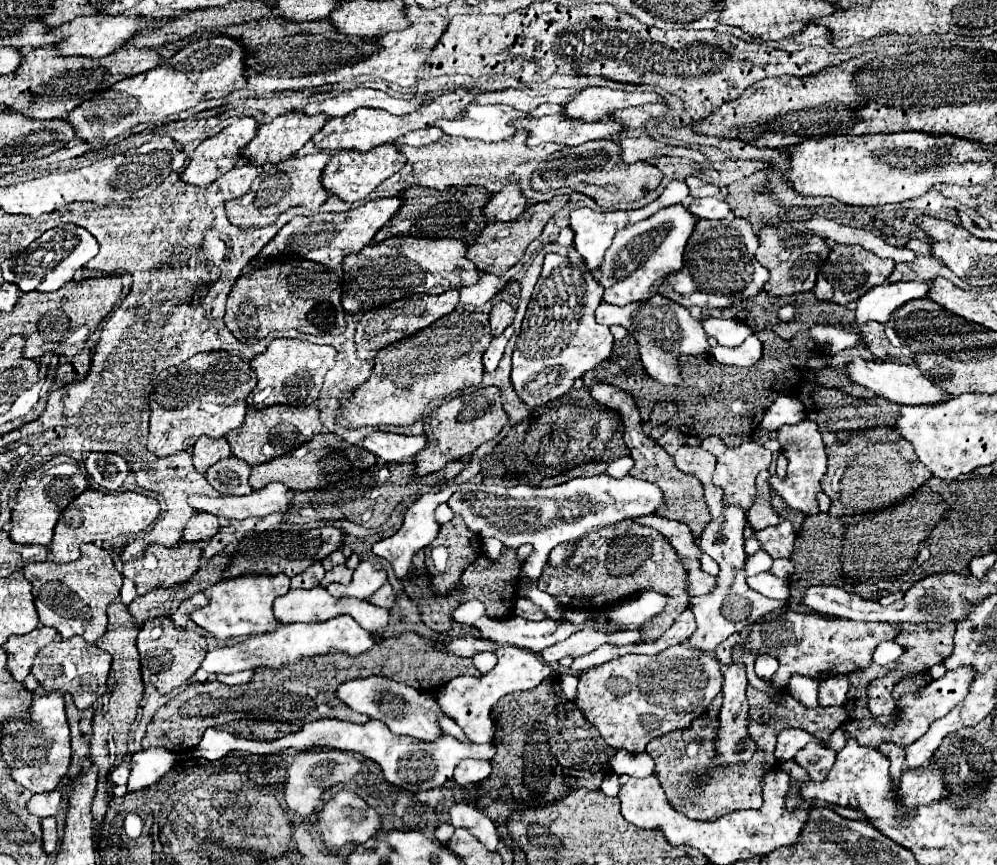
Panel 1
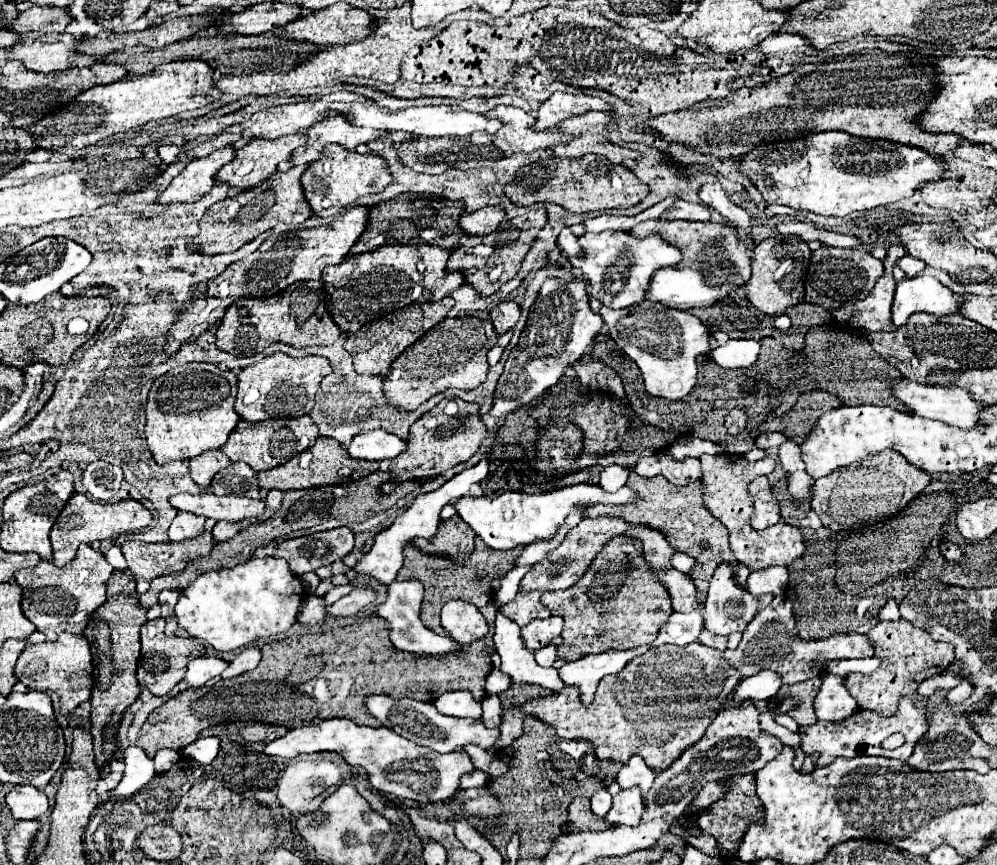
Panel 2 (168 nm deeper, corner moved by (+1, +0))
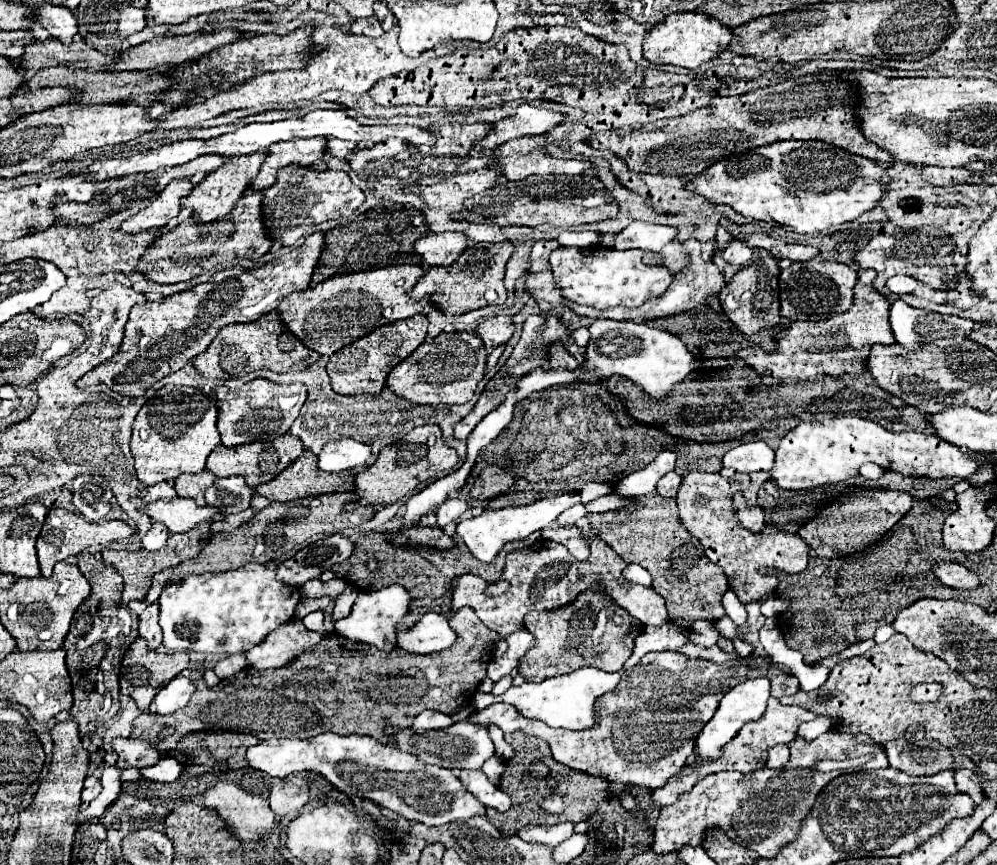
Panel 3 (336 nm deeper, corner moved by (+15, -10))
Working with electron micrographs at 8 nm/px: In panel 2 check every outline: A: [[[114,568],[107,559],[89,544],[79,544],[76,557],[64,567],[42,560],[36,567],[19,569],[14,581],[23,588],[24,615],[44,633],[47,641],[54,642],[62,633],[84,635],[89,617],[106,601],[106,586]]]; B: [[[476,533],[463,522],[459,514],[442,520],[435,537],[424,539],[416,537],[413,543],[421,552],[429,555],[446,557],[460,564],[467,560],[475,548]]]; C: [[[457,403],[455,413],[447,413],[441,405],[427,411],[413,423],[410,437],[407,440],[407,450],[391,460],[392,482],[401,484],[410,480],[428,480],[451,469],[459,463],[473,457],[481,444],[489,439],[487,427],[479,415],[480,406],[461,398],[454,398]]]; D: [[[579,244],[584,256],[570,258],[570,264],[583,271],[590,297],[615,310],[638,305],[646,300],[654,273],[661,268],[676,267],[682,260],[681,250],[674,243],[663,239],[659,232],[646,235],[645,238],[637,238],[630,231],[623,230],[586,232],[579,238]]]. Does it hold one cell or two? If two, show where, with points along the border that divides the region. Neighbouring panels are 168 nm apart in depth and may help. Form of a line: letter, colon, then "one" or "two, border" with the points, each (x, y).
A: one
B: one
C: one
D: one

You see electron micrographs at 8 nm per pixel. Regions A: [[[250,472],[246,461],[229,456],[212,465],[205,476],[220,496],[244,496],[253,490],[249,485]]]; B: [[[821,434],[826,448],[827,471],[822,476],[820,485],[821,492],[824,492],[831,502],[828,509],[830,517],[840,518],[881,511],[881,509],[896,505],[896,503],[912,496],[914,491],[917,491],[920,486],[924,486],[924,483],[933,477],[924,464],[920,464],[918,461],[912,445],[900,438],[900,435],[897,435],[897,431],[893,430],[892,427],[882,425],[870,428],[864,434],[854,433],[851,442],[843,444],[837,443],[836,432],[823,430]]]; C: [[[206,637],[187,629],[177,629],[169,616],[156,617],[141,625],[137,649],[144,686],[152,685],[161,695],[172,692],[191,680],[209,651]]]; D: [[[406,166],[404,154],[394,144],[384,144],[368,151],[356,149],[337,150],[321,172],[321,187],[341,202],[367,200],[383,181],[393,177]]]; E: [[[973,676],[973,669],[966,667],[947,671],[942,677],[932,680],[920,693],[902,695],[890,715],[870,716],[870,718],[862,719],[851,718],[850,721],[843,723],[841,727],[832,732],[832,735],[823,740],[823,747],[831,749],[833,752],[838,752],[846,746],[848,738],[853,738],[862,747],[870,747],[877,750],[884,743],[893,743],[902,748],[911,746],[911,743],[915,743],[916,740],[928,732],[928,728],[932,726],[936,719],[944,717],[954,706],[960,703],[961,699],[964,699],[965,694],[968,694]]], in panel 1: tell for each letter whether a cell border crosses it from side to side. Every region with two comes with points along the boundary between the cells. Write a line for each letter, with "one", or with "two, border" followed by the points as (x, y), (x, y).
A: one
B: one
C: one
D: one
E: one

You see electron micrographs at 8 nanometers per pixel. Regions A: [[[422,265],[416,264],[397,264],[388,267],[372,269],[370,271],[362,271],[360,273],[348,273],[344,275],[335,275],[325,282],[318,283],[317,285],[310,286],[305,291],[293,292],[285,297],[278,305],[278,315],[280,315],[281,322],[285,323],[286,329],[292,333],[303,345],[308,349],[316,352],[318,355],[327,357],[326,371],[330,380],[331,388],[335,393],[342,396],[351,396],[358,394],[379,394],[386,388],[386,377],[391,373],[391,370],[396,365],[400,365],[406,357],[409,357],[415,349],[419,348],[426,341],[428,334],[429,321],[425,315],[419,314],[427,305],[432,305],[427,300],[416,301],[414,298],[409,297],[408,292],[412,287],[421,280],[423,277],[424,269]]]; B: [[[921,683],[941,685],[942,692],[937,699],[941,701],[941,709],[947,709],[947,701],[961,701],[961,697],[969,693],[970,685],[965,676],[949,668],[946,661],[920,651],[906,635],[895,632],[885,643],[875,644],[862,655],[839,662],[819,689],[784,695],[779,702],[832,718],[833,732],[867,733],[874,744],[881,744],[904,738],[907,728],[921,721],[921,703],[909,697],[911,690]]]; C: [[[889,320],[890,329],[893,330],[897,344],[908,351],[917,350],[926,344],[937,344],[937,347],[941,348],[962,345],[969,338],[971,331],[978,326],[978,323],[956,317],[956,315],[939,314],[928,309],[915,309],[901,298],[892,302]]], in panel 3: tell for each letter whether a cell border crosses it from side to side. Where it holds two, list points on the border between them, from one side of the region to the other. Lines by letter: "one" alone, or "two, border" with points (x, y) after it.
A: two, border (418, 314), (407, 318), (400, 318), (374, 328), (364, 336), (350, 342), (327, 357)
B: one
C: one

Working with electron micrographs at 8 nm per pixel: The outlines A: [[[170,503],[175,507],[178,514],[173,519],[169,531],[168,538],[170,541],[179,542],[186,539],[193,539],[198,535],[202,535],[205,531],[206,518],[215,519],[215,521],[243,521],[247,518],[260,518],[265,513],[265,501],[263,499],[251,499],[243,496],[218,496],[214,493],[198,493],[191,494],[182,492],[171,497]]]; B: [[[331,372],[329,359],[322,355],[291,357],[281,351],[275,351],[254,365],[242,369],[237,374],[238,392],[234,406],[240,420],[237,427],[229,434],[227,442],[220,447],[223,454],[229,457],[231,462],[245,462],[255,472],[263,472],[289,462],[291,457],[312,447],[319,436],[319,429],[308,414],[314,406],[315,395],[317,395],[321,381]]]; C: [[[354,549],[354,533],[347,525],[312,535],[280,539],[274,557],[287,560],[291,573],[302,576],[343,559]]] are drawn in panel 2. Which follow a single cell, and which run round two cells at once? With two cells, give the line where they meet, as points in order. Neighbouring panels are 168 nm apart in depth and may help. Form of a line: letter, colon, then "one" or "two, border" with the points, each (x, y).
A: two, border (178, 512), (187, 511), (206, 517)
B: two, border (307, 414), (293, 417), (267, 418), (254, 422), (240, 419)
C: one

